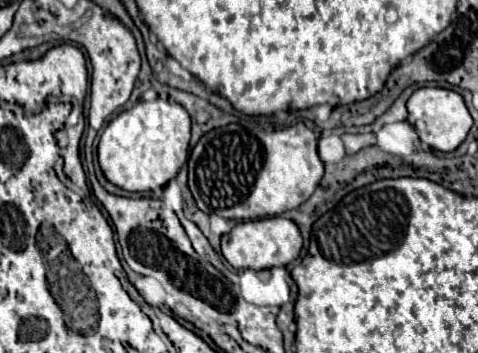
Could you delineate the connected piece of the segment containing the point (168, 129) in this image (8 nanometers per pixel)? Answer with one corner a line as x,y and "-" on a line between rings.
154,99
154,101
138,101
132,109
122,111
116,115
106,129
100,135
100,143
97,147
97,157
106,179
120,189
126,191
154,191
158,187
164,187
170,179
176,177
180,167
186,163
189,155
189,145
191,138
191,117
178,103
164,101
164,99

